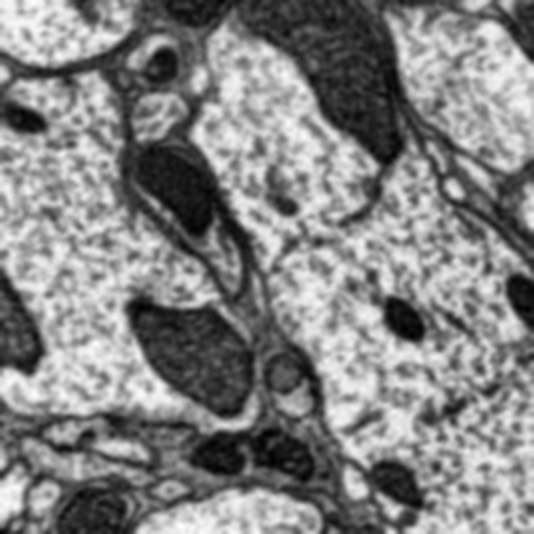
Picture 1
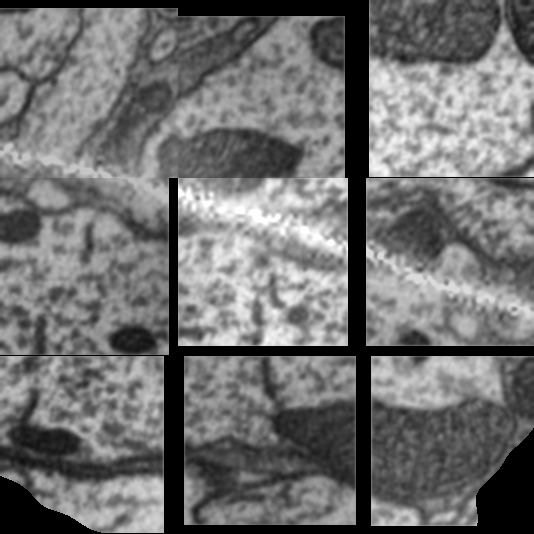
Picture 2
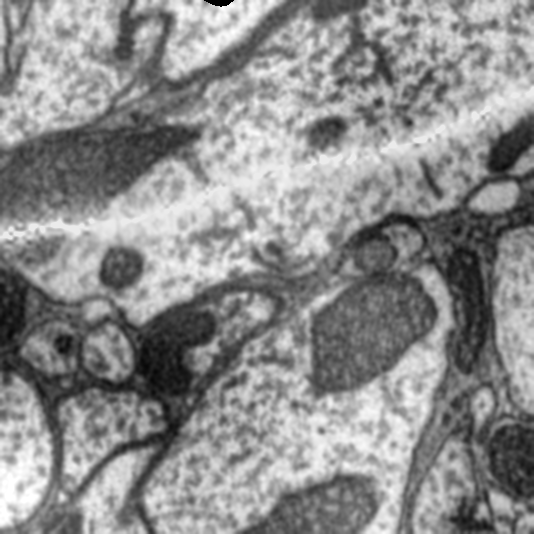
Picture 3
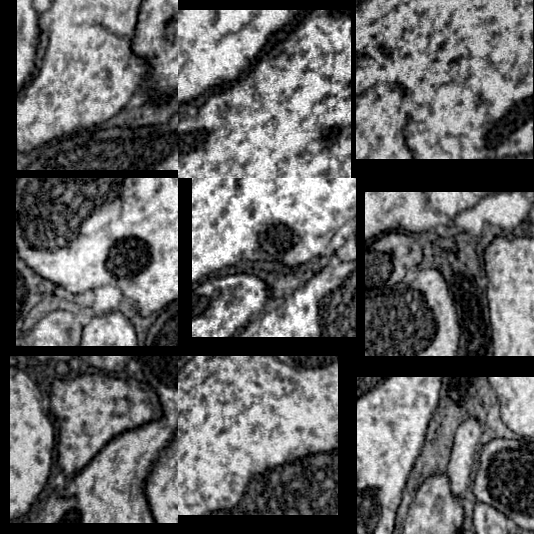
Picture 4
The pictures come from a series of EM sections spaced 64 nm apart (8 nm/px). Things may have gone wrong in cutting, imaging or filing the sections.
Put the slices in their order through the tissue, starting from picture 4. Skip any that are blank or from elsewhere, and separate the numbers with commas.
4, 3, 2, 1

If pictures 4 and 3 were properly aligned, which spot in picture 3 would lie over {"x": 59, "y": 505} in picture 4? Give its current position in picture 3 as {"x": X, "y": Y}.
{"x": 58, "y": 513}

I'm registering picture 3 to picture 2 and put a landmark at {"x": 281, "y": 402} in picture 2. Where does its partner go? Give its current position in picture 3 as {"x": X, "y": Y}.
{"x": 175, "y": 155}

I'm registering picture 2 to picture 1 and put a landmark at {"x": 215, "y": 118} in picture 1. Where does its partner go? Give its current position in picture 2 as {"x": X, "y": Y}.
{"x": 432, "y": 313}

